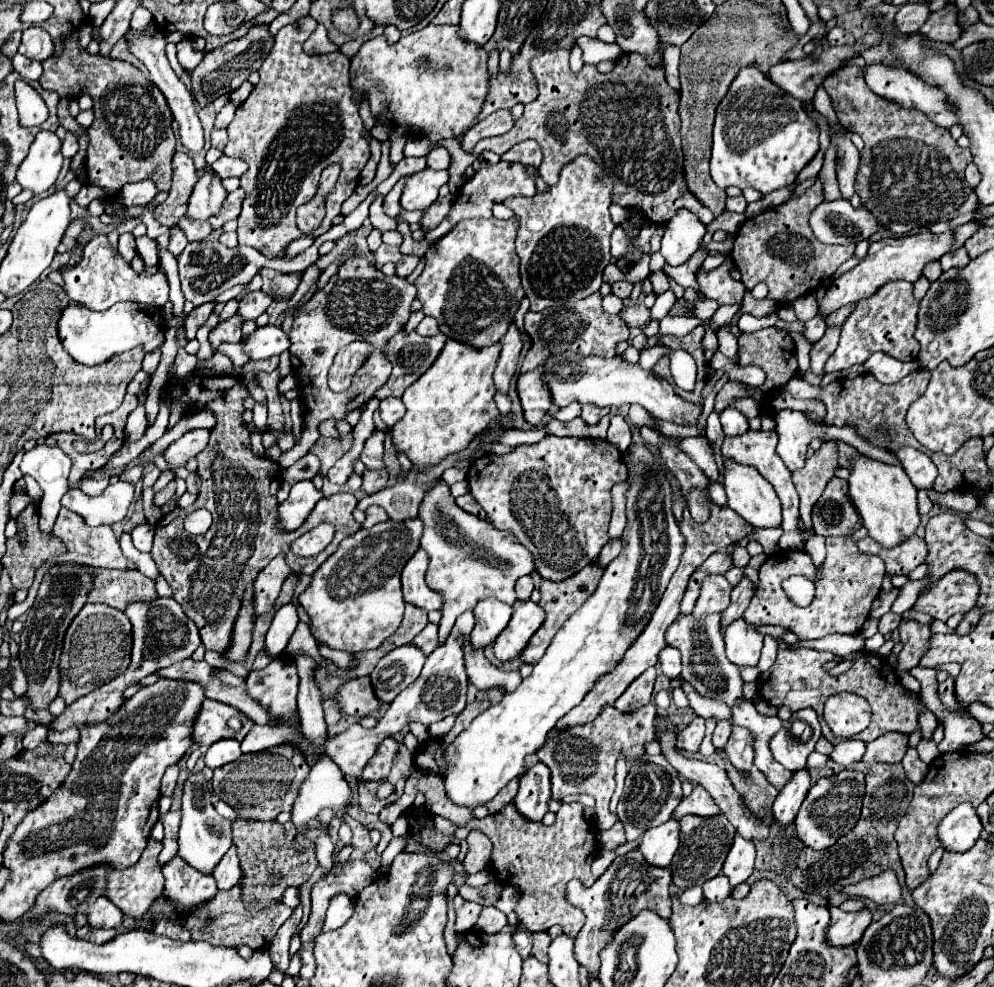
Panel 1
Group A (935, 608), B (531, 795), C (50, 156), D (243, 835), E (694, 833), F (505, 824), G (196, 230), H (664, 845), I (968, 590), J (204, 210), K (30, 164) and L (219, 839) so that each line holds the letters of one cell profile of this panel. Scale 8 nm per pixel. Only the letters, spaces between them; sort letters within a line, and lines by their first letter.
A I
B
C K
D
E
F
G
H
J
L

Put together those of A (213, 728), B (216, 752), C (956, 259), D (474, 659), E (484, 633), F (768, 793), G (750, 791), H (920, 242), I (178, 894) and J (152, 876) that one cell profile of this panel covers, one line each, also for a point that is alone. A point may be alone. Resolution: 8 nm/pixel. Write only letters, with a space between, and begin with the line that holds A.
A
B
C
D
E
F G
H
I
J

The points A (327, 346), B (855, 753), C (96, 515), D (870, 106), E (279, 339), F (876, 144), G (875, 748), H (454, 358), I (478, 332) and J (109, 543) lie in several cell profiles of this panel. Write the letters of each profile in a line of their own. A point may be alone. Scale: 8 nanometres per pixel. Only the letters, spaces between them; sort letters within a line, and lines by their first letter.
A
B
C
D F
E
G
H
I
J

